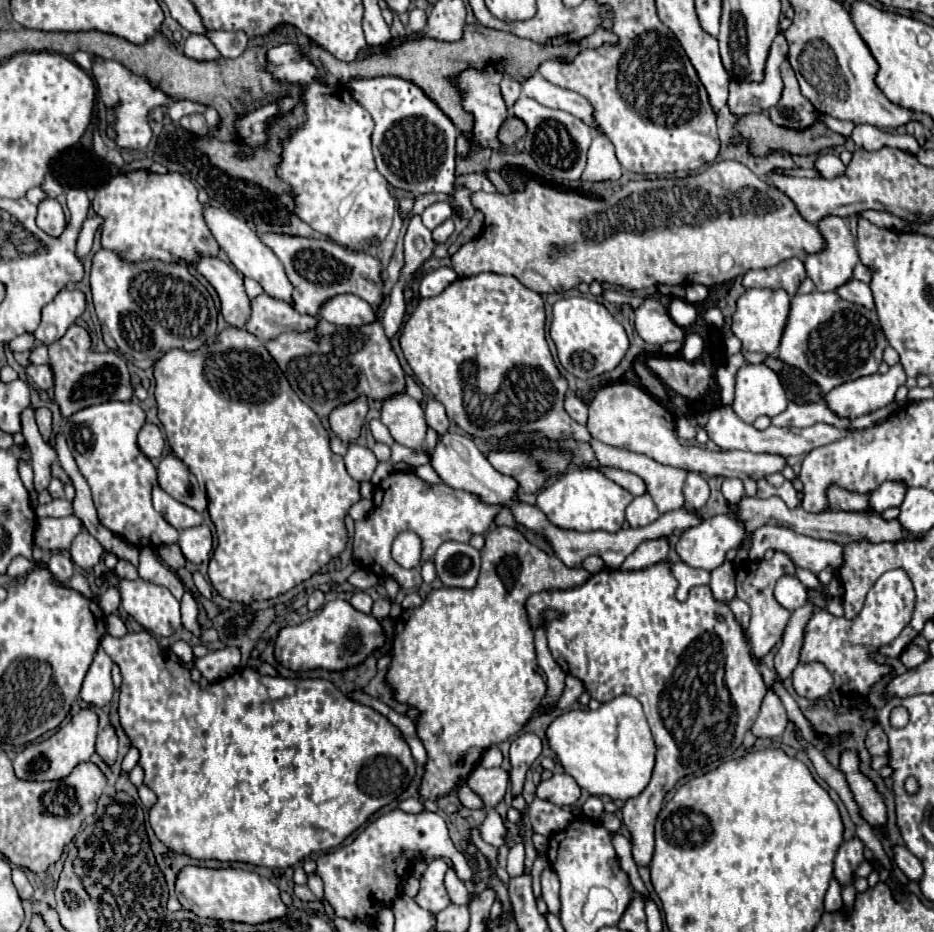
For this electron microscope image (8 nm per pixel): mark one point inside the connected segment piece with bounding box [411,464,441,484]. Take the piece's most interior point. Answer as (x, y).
(426, 473)

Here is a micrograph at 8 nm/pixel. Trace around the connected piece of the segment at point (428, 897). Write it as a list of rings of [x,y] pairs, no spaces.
[[[441,858],[431,860],[427,870],[421,876],[421,886],[415,896],[415,902],[419,906],[425,906],[427,910],[431,910],[435,914],[441,912],[443,908],[447,908],[447,904],[451,902],[447,896],[447,890],[443,886],[443,878],[445,878],[447,868],[449,866]]]

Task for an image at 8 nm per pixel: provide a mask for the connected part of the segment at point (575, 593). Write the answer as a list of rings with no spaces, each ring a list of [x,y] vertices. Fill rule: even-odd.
[[[663,560],[663,562],[657,562],[657,566],[651,566],[651,568],[645,568],[645,570],[633,570],[633,572],[623,572],[623,570],[601,570],[597,574],[593,574],[585,584],[581,586],[575,586],[575,588],[569,588],[569,590],[551,590],[551,592],[539,592],[539,594],[533,594],[529,600],[527,600],[527,614],[529,614],[529,620],[533,626],[537,626],[539,622],[539,612],[551,608],[555,612],[559,612],[559,618],[551,620],[549,628],[547,628],[547,638],[549,638],[549,650],[553,654],[553,658],[557,660],[557,664],[563,668],[563,672],[579,678],[587,692],[591,694],[591,698],[599,700],[599,702],[609,702],[613,700],[615,696],[621,696],[621,694],[631,694],[635,696],[641,704],[643,704],[643,710],[645,710],[645,716],[649,720],[649,726],[651,726],[651,732],[653,732],[653,740],[655,740],[655,746],[657,746],[657,754],[655,754],[655,768],[653,768],[653,776],[651,776],[651,782],[647,784],[647,788],[635,796],[635,798],[629,798],[623,806],[623,824],[629,828],[631,832],[631,844],[633,844],[633,858],[637,862],[637,866],[647,866],[653,858],[653,824],[657,820],[657,814],[663,806],[663,800],[665,800],[665,794],[675,788],[675,784],[685,778],[685,776],[691,776],[695,772],[699,772],[701,768],[717,762],[717,760],[725,760],[729,758],[743,742],[743,736],[745,732],[753,726],[753,722],[757,720],[757,714],[759,714],[759,706],[767,694],[767,686],[763,682],[763,676],[757,668],[757,662],[753,660],[751,656],[751,650],[749,650],[749,642],[747,642],[747,632],[745,628],[737,622],[737,618],[733,616],[729,604],[719,604],[719,600],[715,600],[711,596],[711,588],[709,586],[693,586],[689,590],[689,596],[685,602],[679,602],[675,598],[675,590],[677,590],[677,580],[675,576],[671,574],[671,562],[669,560]],[[717,616],[723,616],[725,620],[717,620]]]

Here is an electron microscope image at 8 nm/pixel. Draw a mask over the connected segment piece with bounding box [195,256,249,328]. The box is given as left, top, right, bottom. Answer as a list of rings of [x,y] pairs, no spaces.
[[[199,256],[195,268],[217,290],[223,318],[235,328],[245,328],[249,318],[249,298],[243,288],[243,276],[219,256]]]

